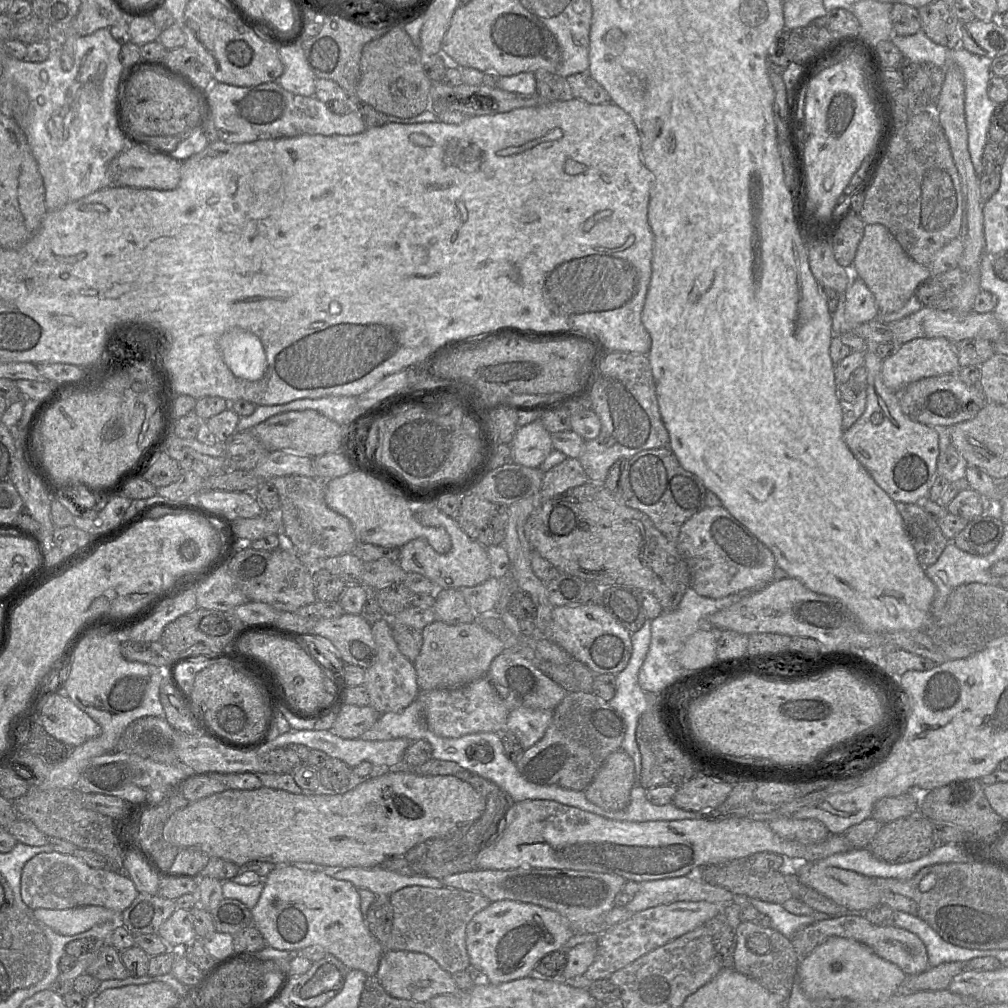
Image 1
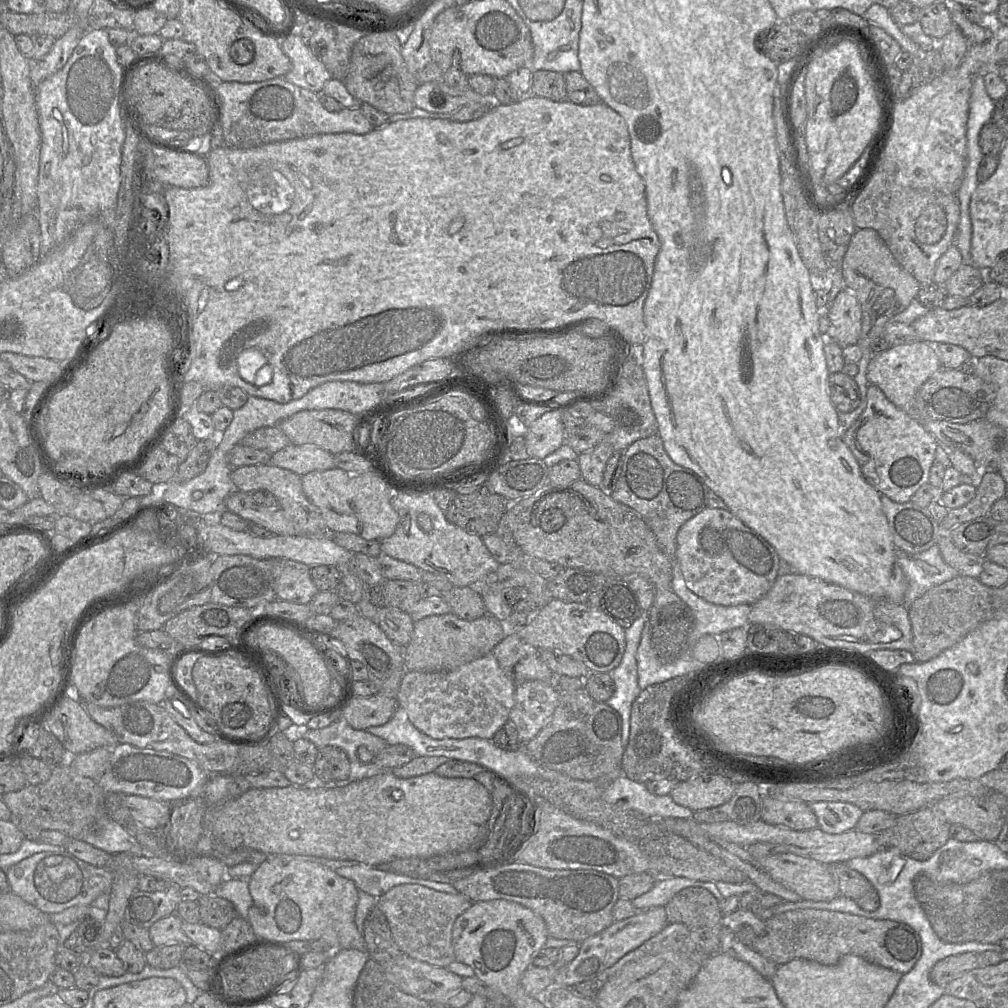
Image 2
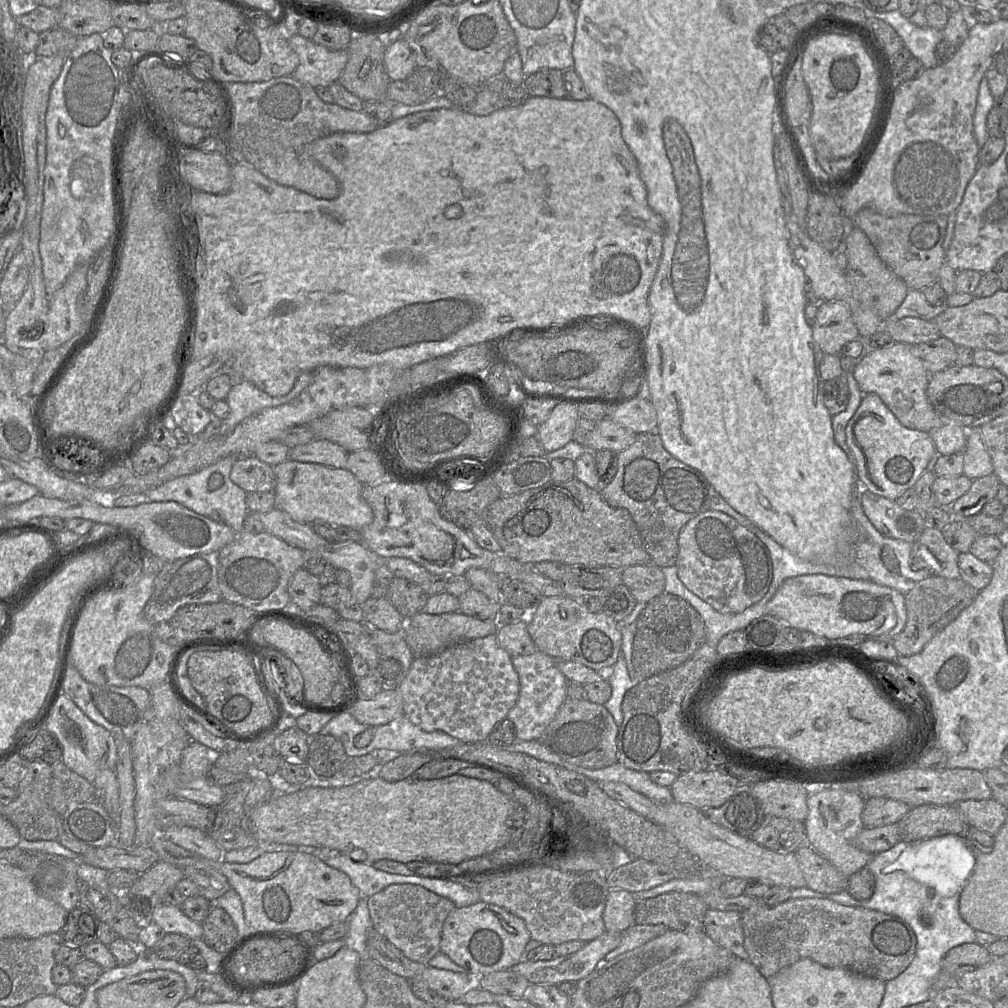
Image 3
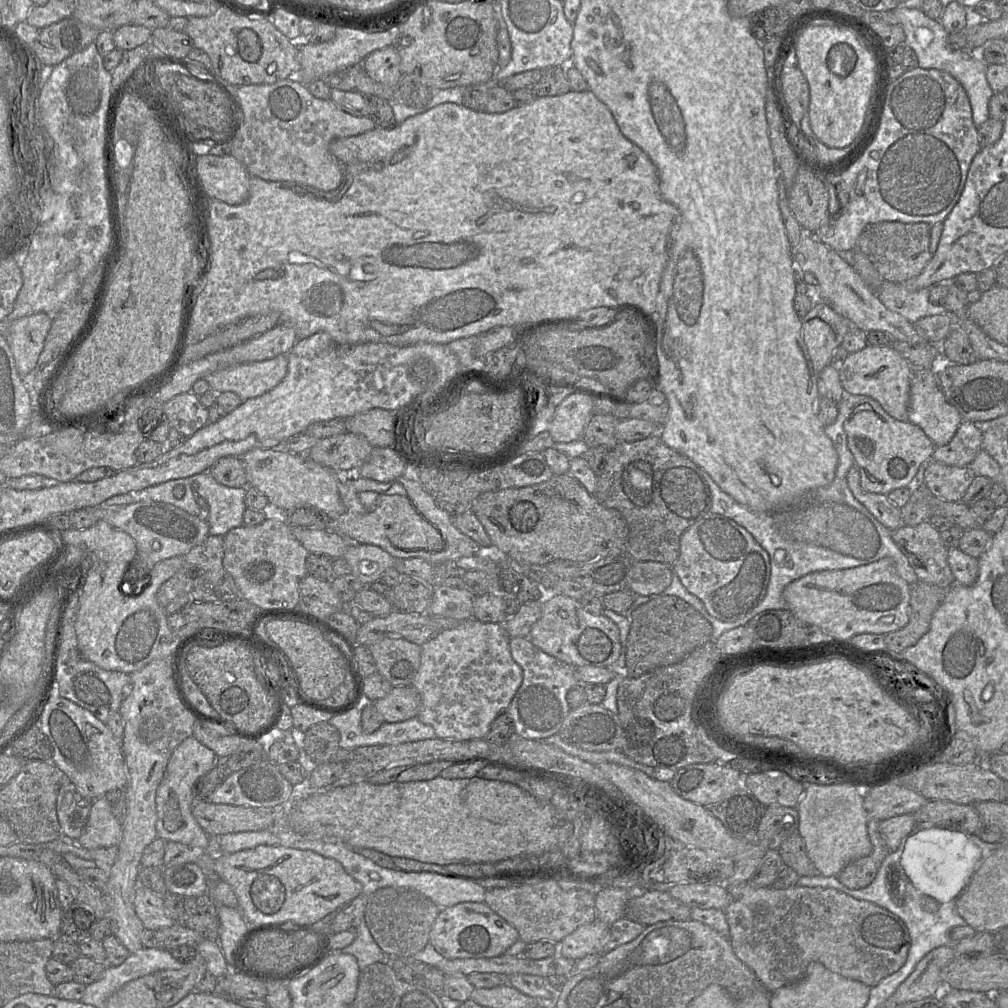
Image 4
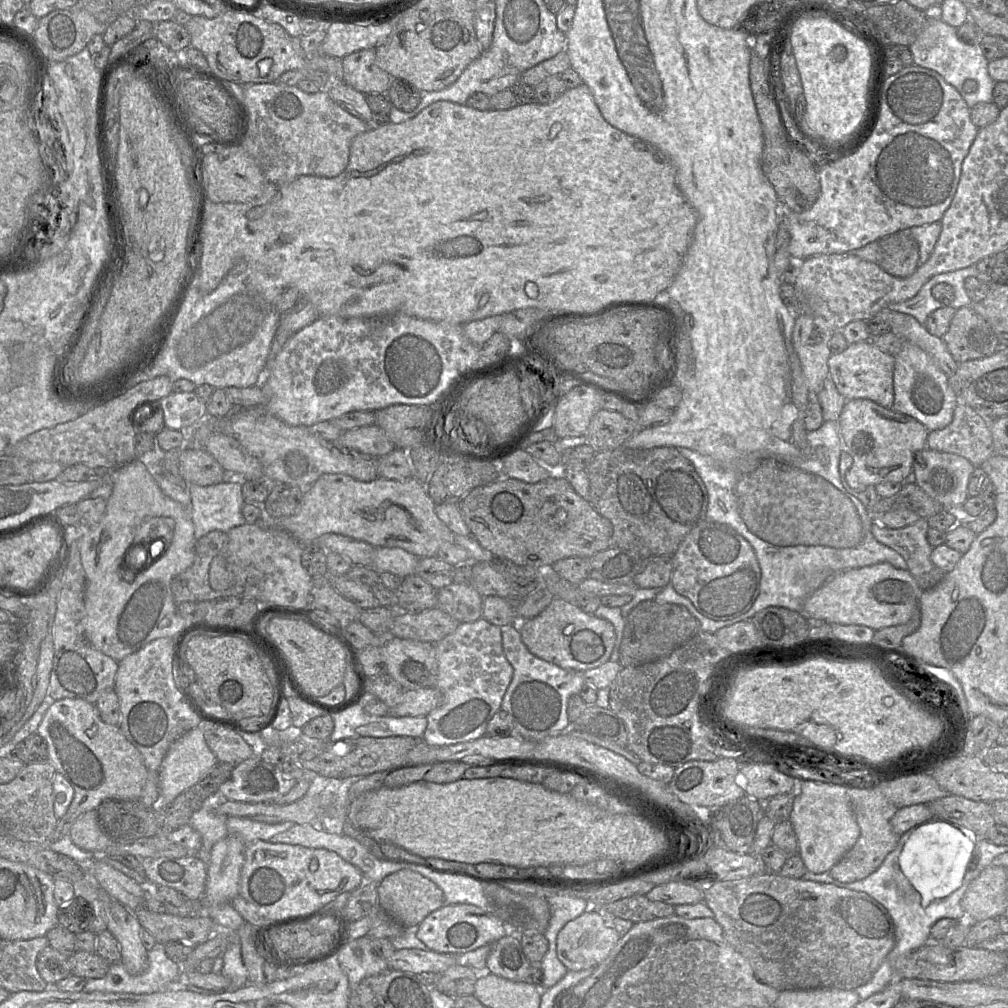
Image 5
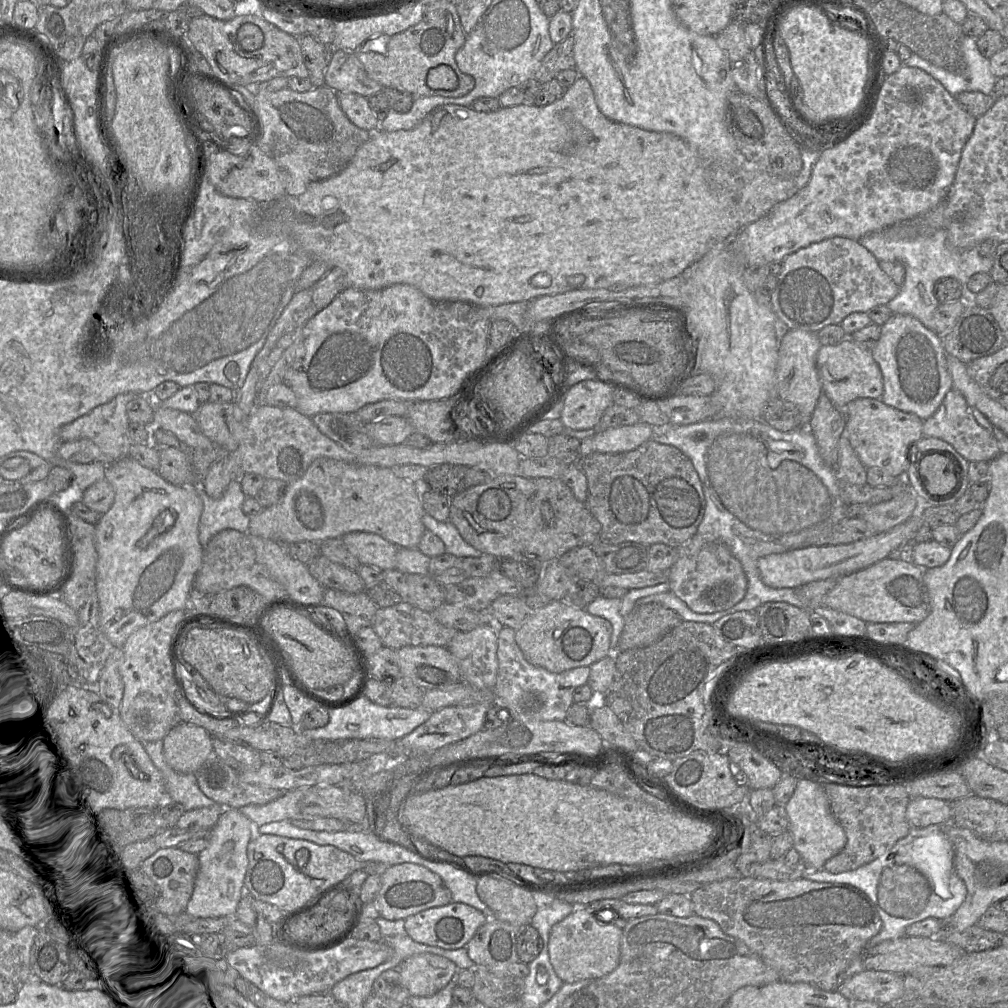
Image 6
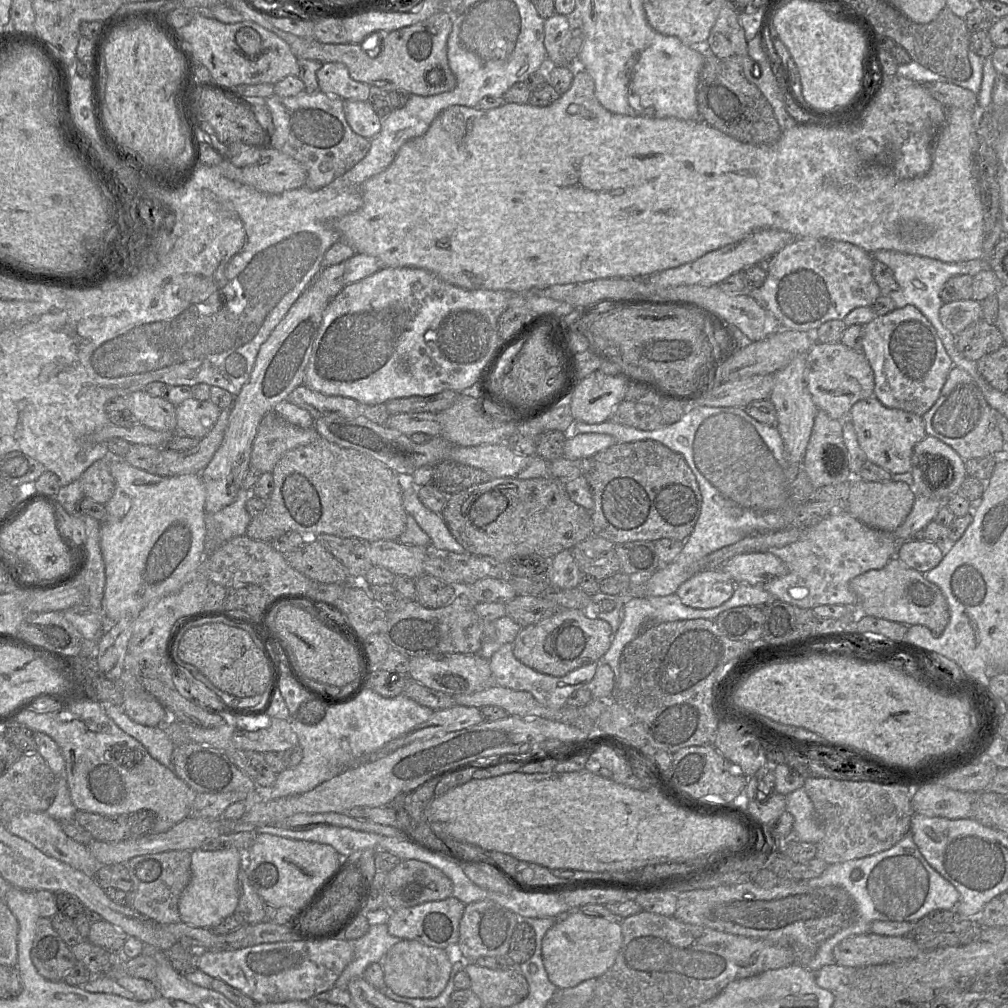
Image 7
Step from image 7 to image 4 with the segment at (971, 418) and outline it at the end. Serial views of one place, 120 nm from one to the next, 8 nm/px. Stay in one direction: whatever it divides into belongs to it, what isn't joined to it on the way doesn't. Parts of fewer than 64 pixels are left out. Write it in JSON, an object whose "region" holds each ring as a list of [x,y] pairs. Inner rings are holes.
{"region":[[[962,420],[948,444],[936,446],[932,460],[948,466],[969,466],[982,449],[979,424]]]}

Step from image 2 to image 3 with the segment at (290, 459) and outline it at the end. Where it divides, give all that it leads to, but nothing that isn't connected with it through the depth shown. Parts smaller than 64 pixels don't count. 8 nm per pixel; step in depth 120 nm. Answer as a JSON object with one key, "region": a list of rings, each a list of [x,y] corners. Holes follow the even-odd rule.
{"region":[[[315,439],[305,445],[290,448],[288,459],[317,463],[330,468],[345,469],[349,452],[342,446],[325,439]]]}

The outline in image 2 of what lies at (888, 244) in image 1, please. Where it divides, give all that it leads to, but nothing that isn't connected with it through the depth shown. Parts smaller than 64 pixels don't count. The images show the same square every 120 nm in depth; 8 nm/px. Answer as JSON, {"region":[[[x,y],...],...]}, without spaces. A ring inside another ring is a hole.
{"region":[[[870,228],[857,229],[851,237],[842,260],[841,272],[844,289],[856,297],[861,309],[861,333],[858,345],[871,349],[872,342],[882,336],[886,323],[904,311],[917,298],[921,284],[896,261],[889,248]]]}

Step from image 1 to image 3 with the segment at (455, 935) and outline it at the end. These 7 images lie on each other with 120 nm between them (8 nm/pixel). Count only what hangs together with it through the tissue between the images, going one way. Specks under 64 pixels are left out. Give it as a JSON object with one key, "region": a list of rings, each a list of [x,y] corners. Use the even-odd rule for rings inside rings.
{"region":[[[391,884],[367,899],[373,928],[407,958],[428,965],[440,952],[443,923],[456,909],[452,901],[415,884]]]}

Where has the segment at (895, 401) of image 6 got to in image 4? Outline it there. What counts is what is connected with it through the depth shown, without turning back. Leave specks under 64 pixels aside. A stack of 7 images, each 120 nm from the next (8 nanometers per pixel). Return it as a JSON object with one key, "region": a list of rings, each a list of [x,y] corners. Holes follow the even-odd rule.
{"region":[[[914,369],[910,383],[908,421],[920,427],[935,446],[948,444],[961,424],[961,415],[946,401],[939,387],[936,369]]]}

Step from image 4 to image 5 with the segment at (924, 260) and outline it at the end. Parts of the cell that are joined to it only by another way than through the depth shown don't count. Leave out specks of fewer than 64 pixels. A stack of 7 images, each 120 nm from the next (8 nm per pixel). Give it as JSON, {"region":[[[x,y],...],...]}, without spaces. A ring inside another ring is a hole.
{"region":[[[897,231],[878,241],[881,248],[878,265],[885,272],[905,278],[916,271],[919,266],[919,246],[908,232]]]}

